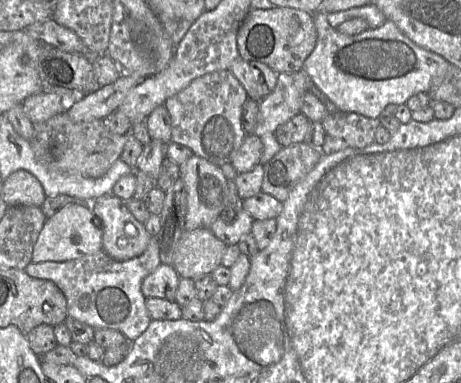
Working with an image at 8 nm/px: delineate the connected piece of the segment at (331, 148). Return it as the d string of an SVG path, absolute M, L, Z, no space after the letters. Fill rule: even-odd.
M354 112L329 113L322 121L325 141L322 154L329 155L346 148L365 148L375 143L379 118L369 118Z

